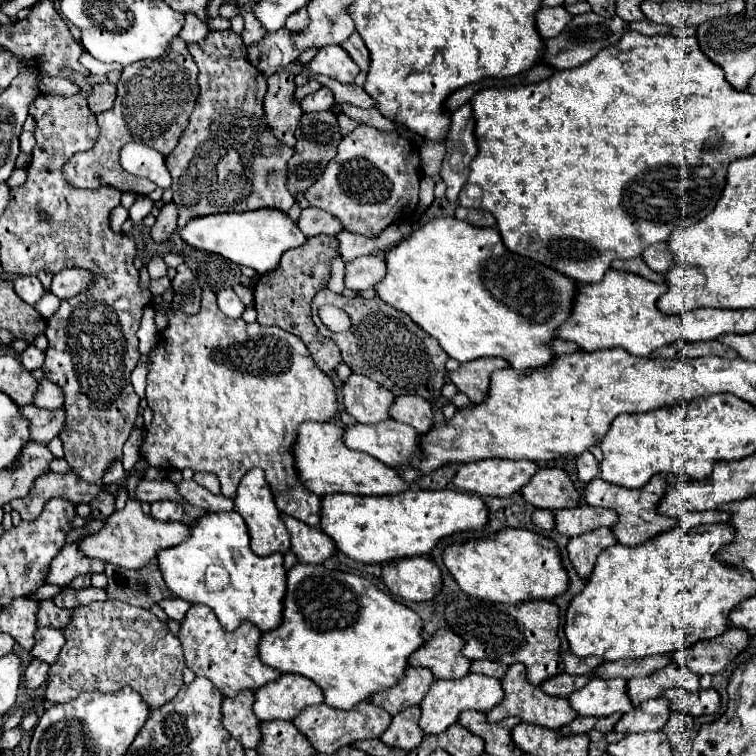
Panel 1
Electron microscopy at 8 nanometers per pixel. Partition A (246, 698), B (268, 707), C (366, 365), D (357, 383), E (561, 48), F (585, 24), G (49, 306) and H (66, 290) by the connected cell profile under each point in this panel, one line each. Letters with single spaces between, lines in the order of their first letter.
A
B
C
D
E F
G
H

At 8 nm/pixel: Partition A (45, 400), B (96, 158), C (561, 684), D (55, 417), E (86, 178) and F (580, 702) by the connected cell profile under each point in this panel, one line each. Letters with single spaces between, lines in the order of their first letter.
A
B E
C
D
F

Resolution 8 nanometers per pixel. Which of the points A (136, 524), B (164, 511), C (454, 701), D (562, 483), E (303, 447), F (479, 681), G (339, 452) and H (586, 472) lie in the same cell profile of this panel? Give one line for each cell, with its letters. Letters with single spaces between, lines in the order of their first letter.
A
B
C F
D
E G
H

